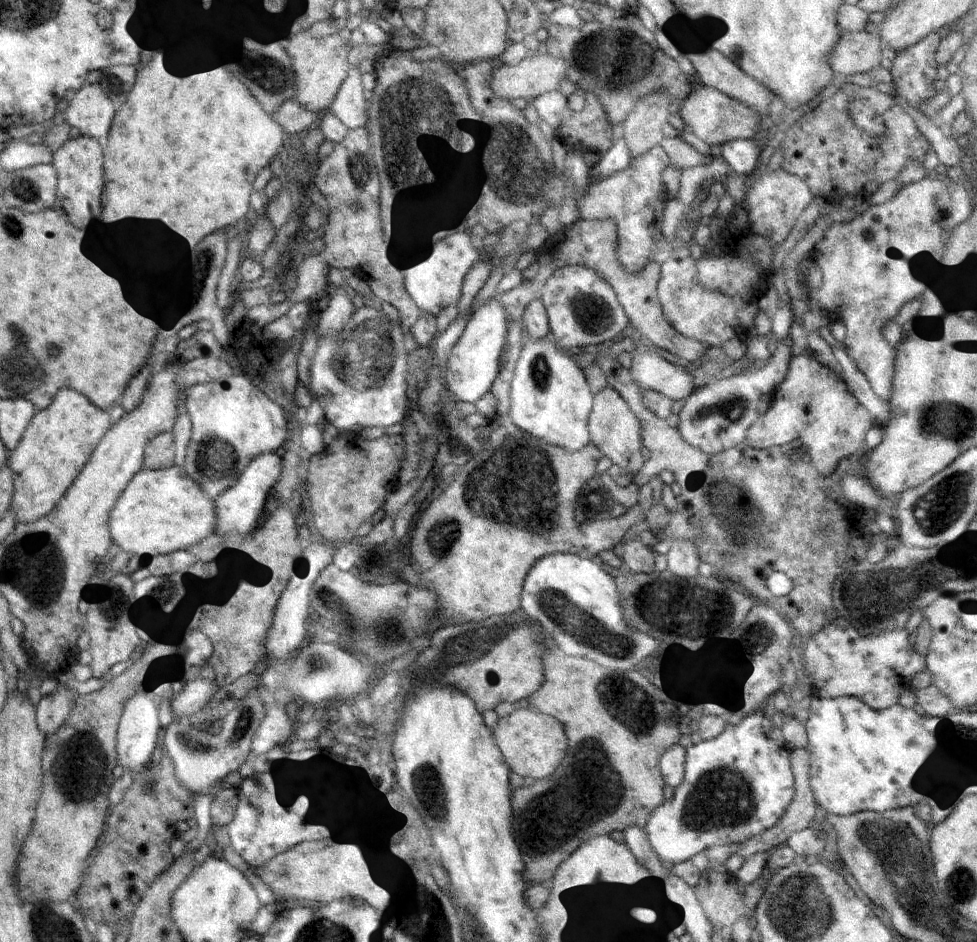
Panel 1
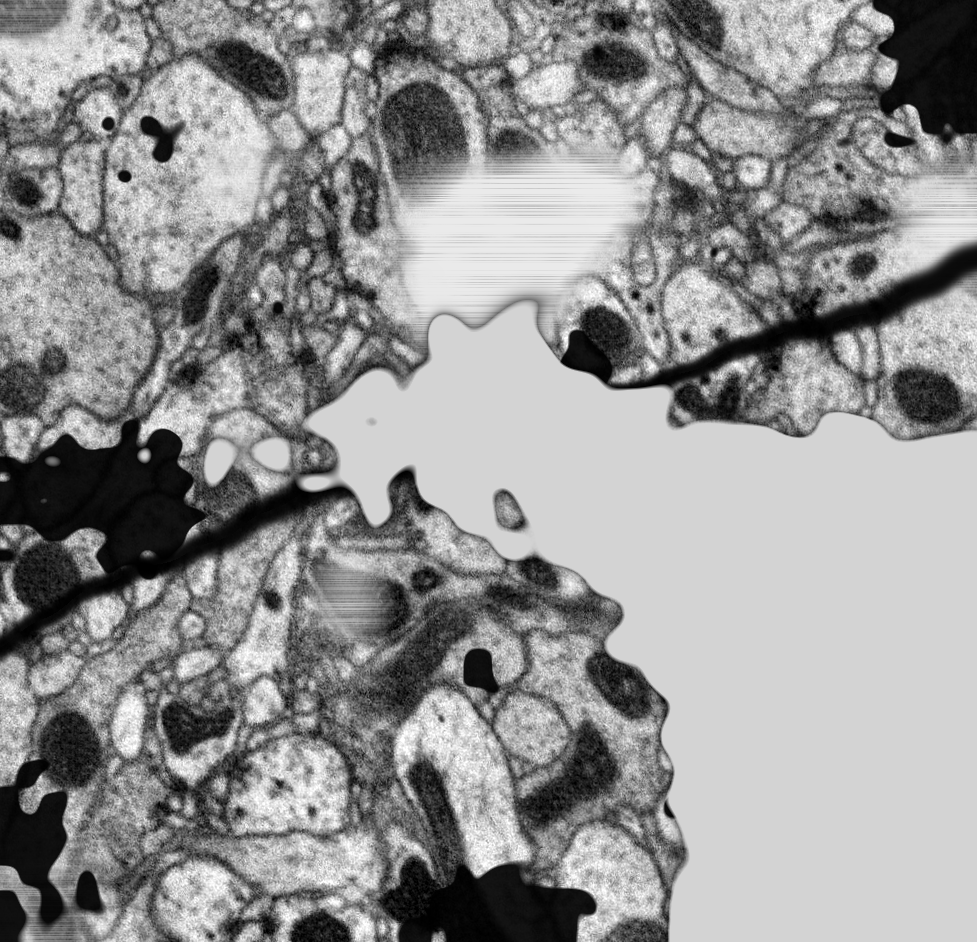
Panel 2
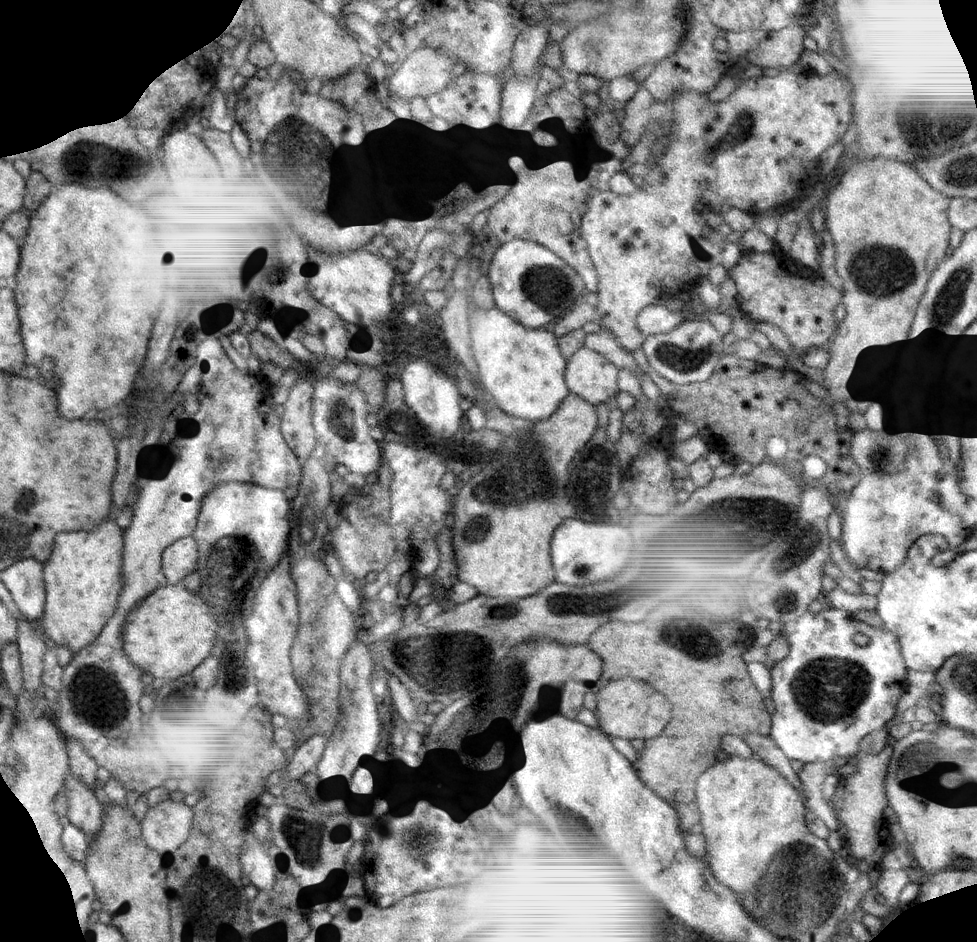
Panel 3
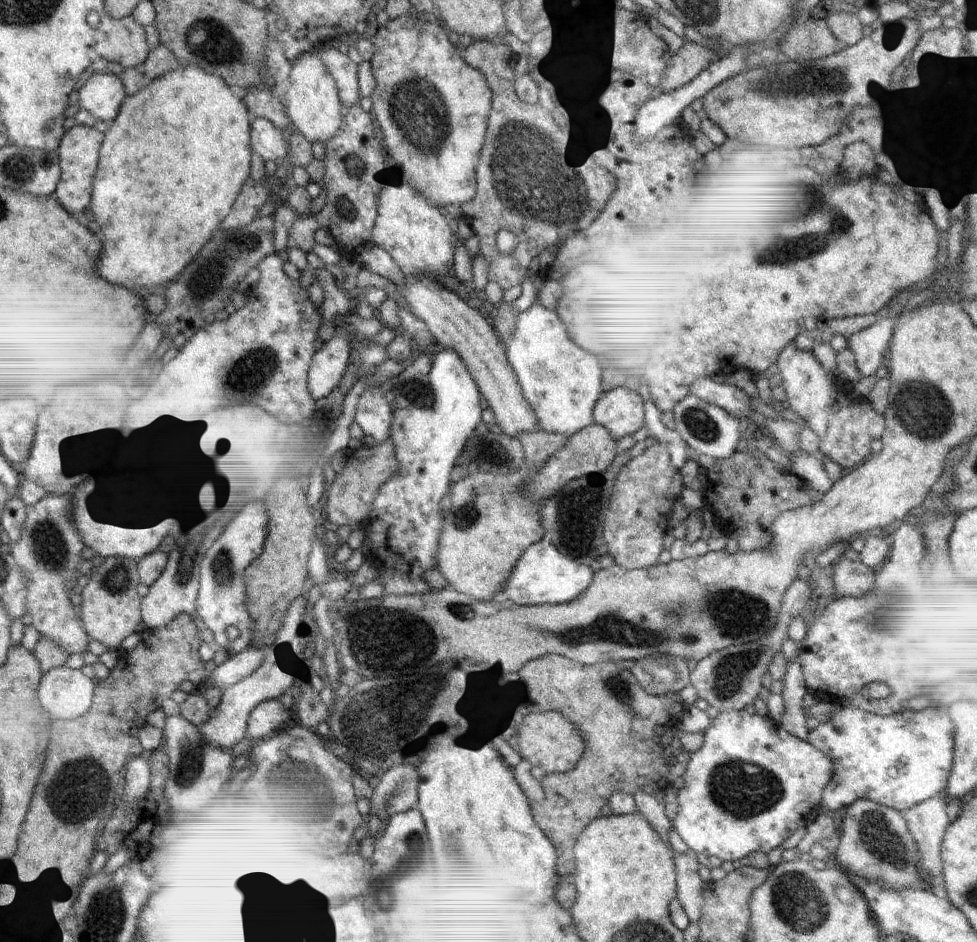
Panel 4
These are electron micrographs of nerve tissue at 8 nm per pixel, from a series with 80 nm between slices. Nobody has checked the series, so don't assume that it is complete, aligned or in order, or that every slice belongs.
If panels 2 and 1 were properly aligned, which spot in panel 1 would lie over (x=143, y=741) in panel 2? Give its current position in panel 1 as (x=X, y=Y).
(x=152, y=763)

